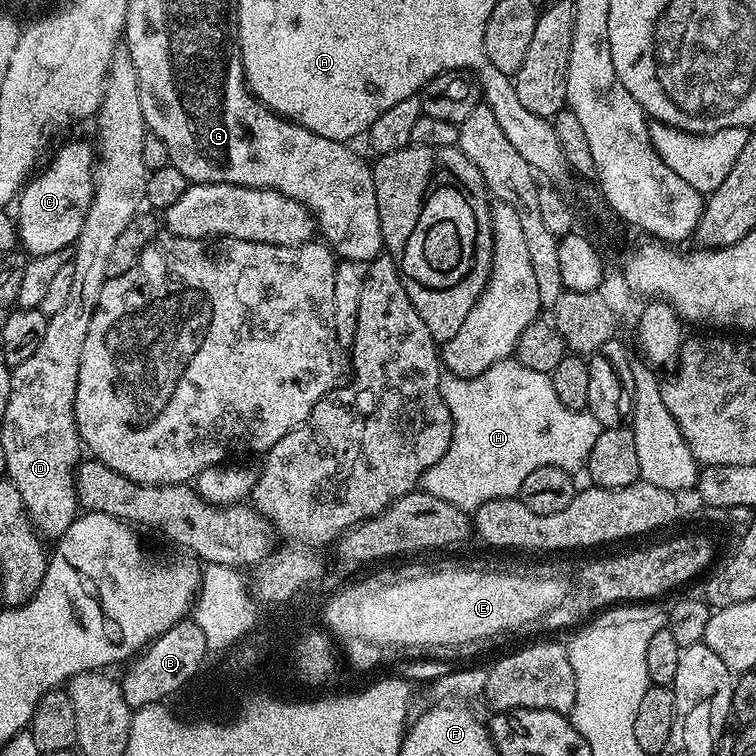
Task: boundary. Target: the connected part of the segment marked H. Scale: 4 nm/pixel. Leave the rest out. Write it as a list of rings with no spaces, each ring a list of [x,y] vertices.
[[[515,358],[500,360],[477,376],[445,375],[440,382],[440,393],[452,415],[452,441],[446,450],[446,454],[439,462],[434,466],[430,466],[430,470],[426,470],[422,488],[423,491],[434,494],[434,498],[442,498],[446,502],[450,502],[450,506],[458,506],[463,512],[469,514],[475,513],[476,509],[481,508],[486,500],[507,500],[515,497],[519,493],[522,482],[526,482],[526,477],[529,476],[531,471],[536,470],[538,466],[558,466],[567,472],[579,473],[579,468],[581,471],[587,465],[590,458],[590,450],[594,450],[594,442],[598,442],[598,434],[602,430],[598,418],[591,416],[587,410],[583,412],[570,410],[566,406],[562,406],[562,402],[558,402],[558,394],[554,394],[552,377],[549,373],[530,370],[530,366],[522,366]]]

